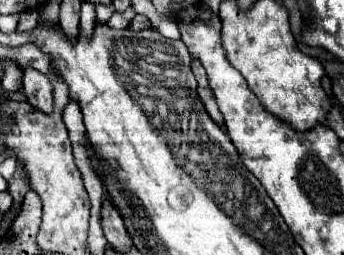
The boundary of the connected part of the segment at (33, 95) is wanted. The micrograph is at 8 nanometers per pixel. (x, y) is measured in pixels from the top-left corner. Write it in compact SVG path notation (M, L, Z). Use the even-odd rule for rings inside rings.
M25 68L23 94L27 96L27 102L41 112L53 112L53 84L49 84L49 78L33 68Z

